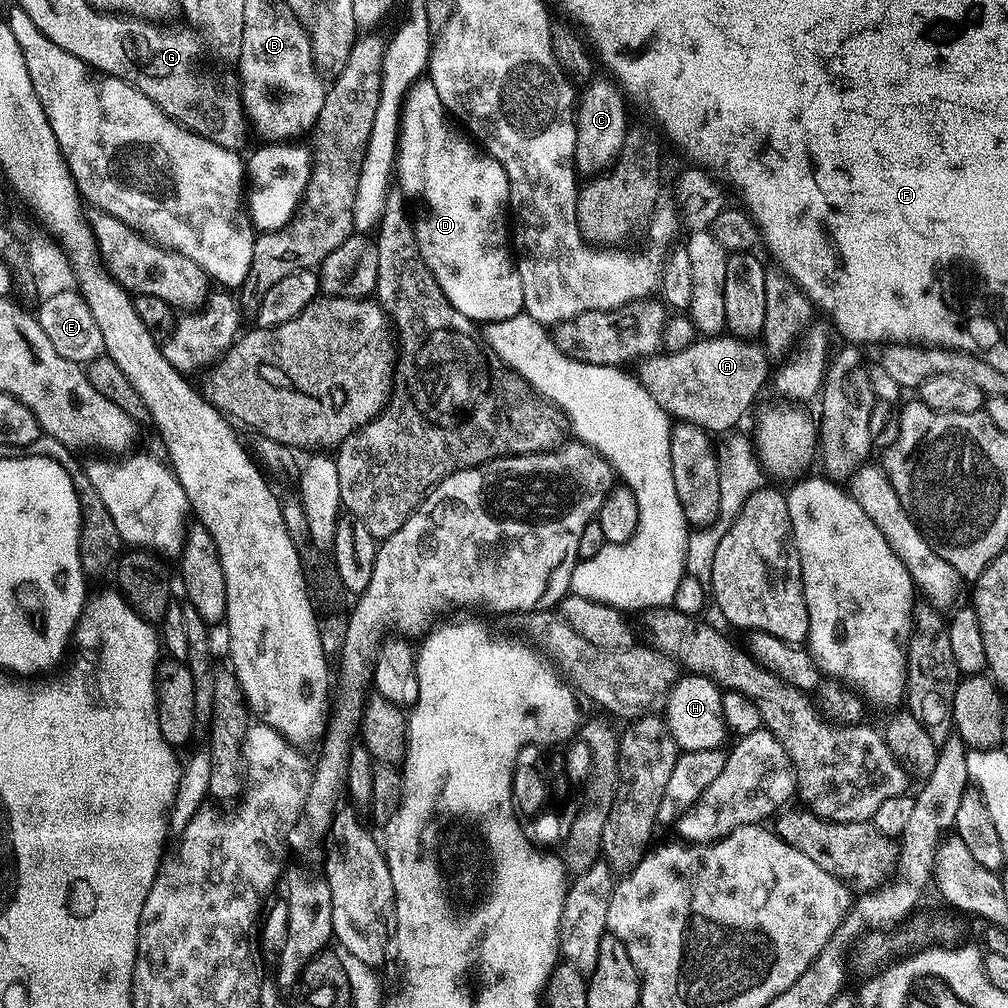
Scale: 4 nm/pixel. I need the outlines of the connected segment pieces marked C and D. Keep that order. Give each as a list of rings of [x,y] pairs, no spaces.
[[[593,79],[583,89],[574,109],[576,118],[576,171],[581,177],[596,178],[607,173],[624,149],[630,131],[626,97],[611,79]]]
[[[427,78],[417,79],[404,97],[403,111],[400,113],[399,149],[394,167],[395,175],[400,175],[398,188],[409,201],[416,200],[420,207],[420,213],[414,216],[416,245],[454,310],[466,314],[466,318],[474,322],[509,320],[524,312],[524,299],[520,269],[510,243],[508,175],[502,164],[477,147],[471,139],[459,140],[452,136],[448,120],[449,113],[444,111],[434,82]]]

